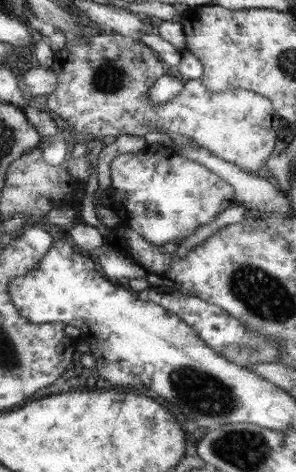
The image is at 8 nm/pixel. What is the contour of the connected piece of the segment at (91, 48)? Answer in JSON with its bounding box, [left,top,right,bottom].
[47,31,278,176]

